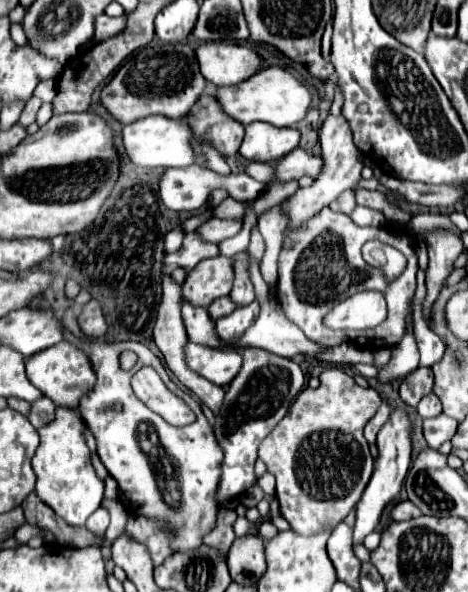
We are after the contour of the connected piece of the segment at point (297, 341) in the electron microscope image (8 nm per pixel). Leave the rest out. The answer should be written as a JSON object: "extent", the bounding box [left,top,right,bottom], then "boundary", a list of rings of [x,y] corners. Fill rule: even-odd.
{"extent":[233,260,329,358],"boundary":[[[251,260],[251,280],[255,284],[255,298],[259,300],[261,304],[261,314],[257,318],[257,322],[243,334],[243,338],[239,338],[239,342],[233,342],[235,348],[249,348],[249,346],[255,346],[255,348],[263,348],[267,352],[273,352],[273,354],[279,354],[279,356],[285,356],[285,358],[293,358],[295,354],[305,354],[305,356],[311,356],[311,358],[317,358],[319,352],[327,350],[329,346],[323,346],[319,342],[311,342],[309,338],[305,338],[305,334],[291,322],[285,318],[279,302],[275,298],[269,298],[269,286],[267,282],[263,280],[261,272],[259,272],[259,266],[255,260]]]}

